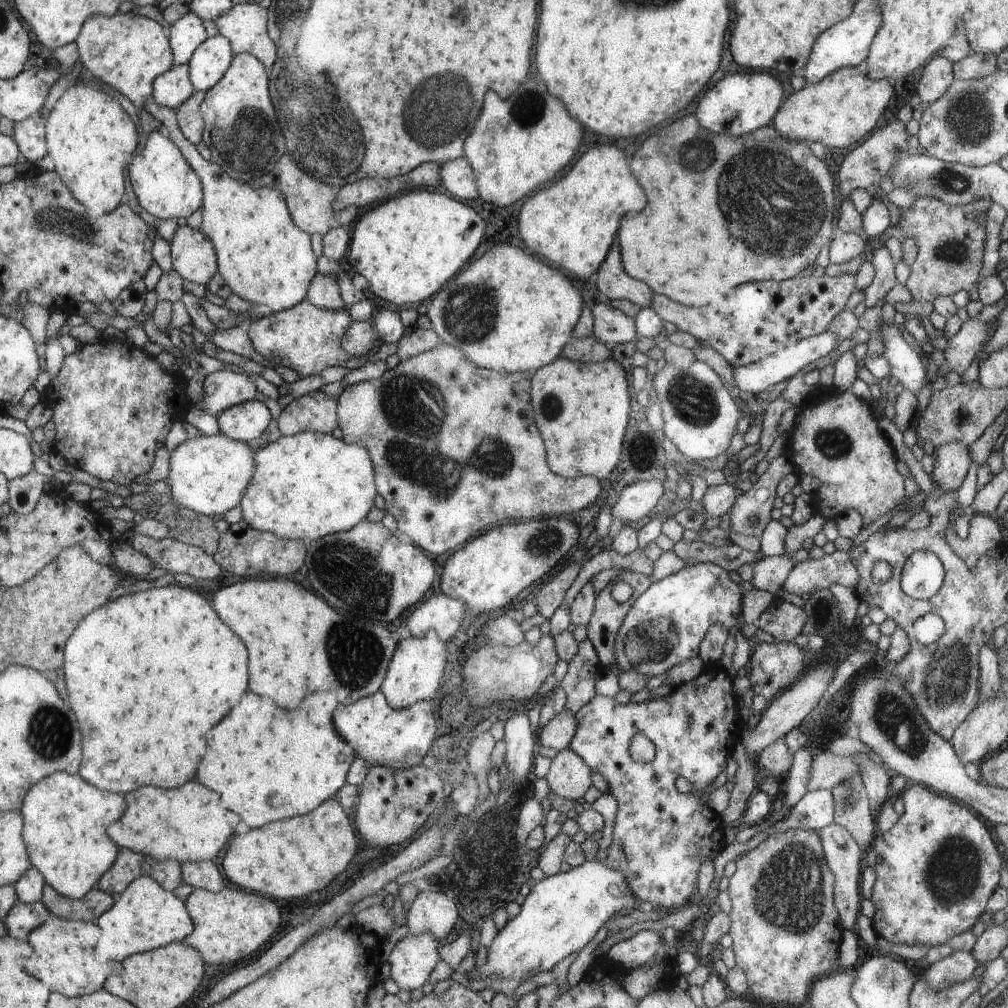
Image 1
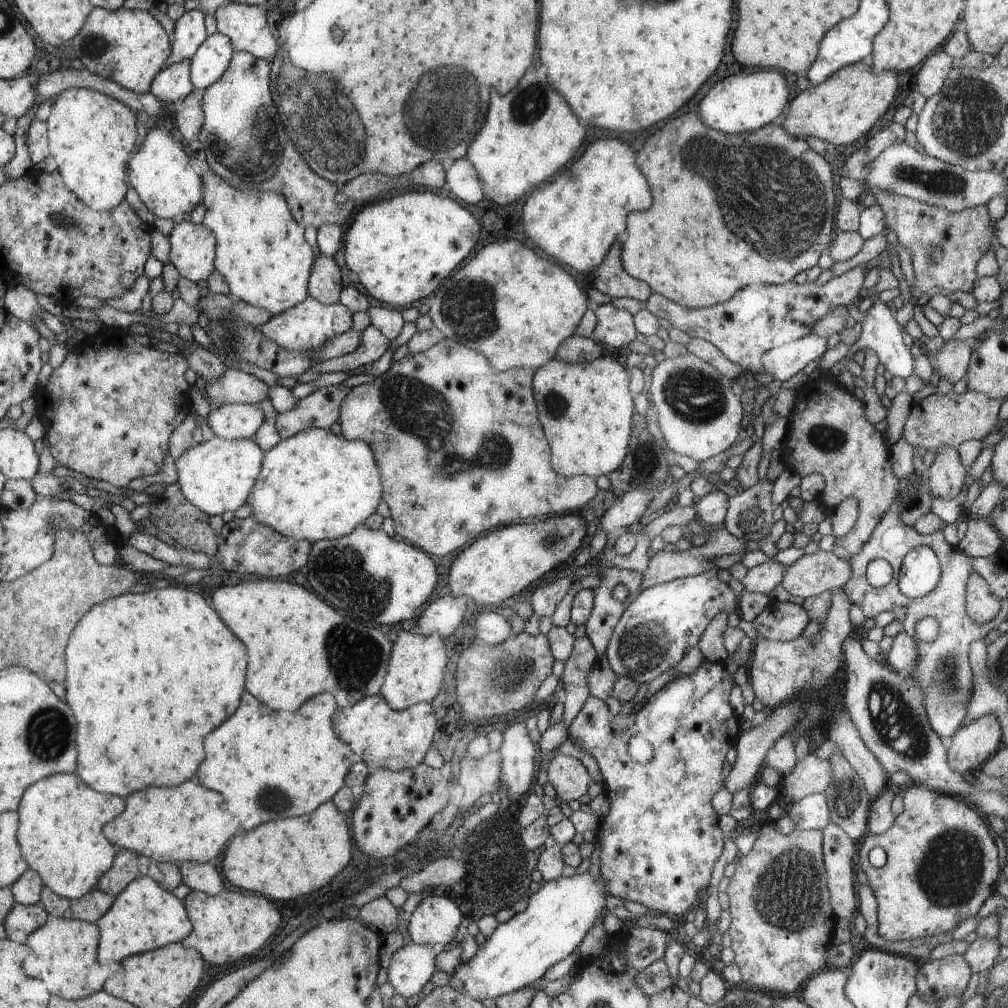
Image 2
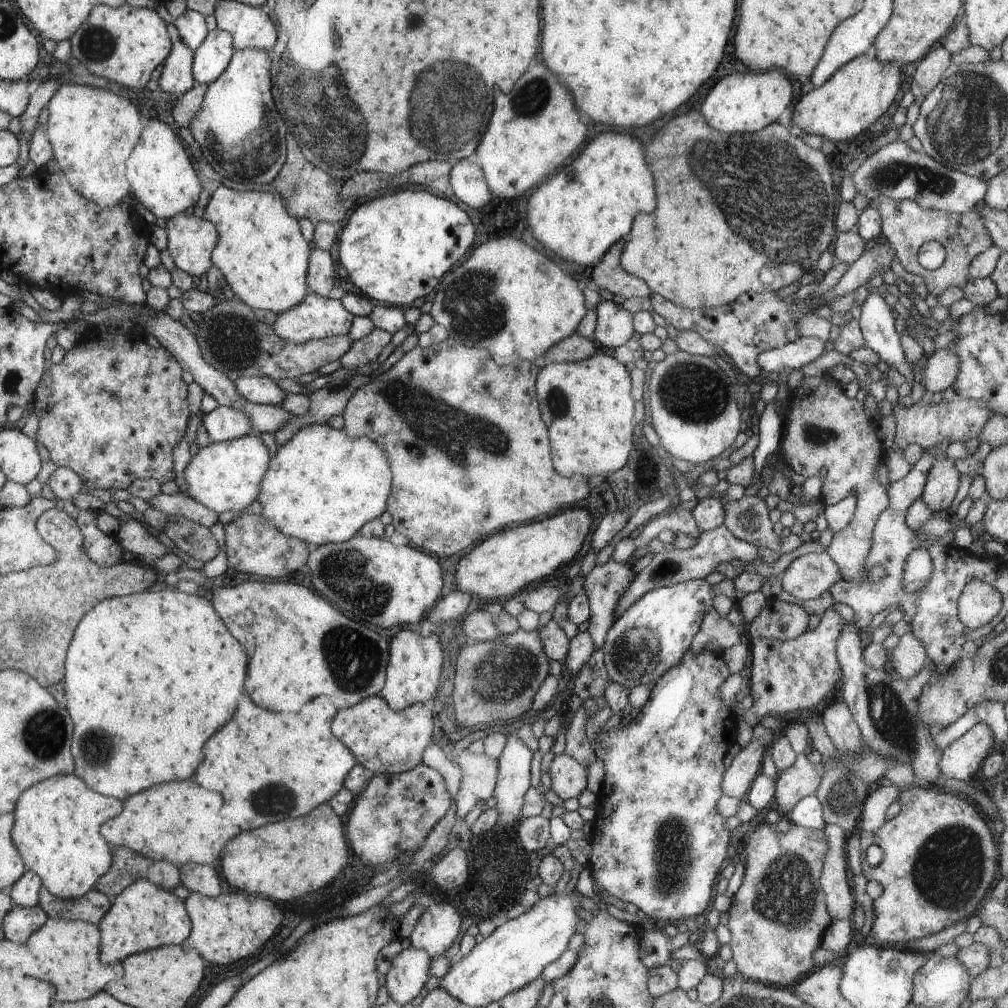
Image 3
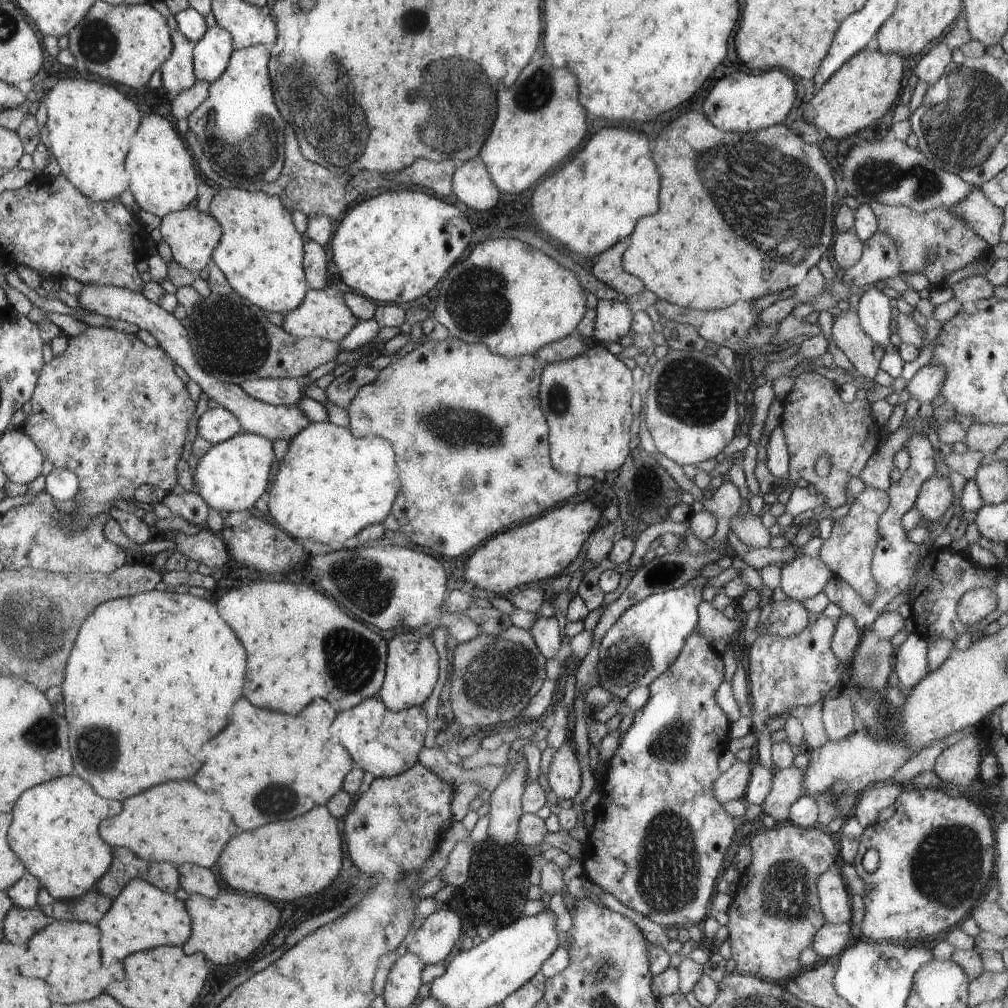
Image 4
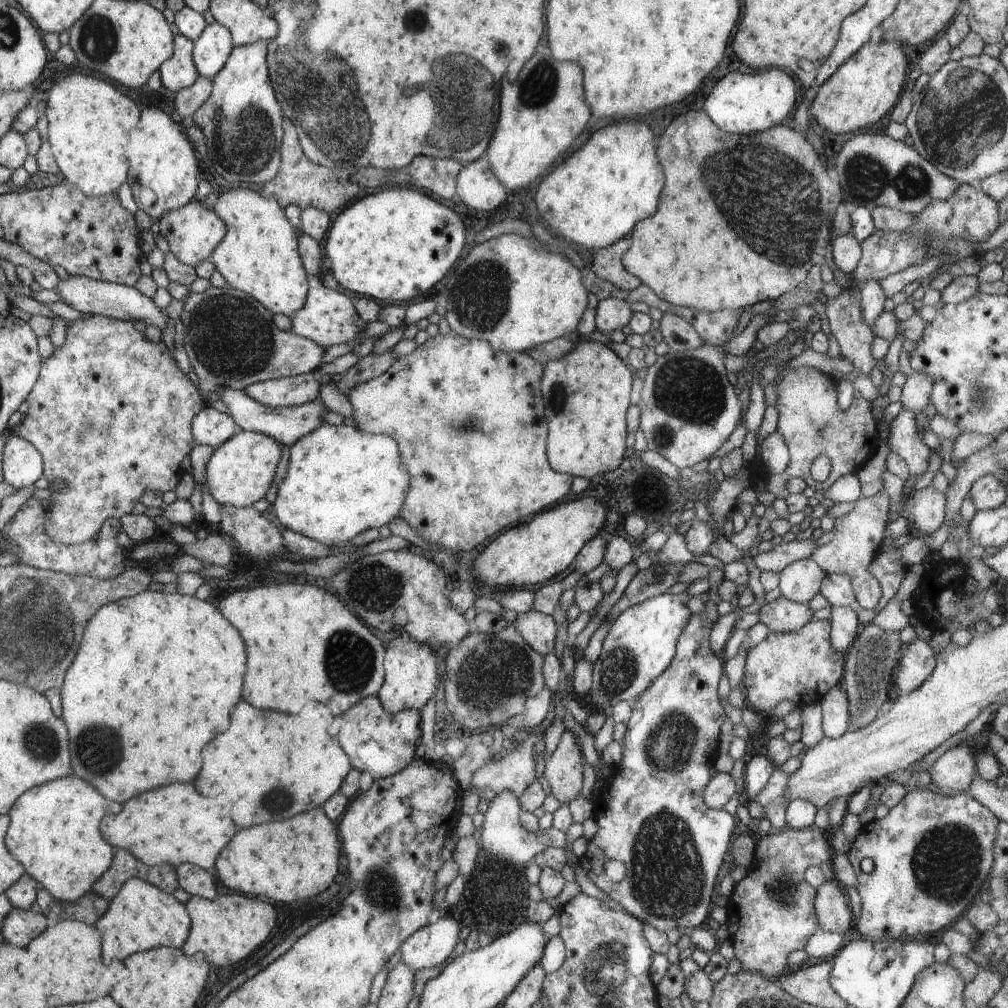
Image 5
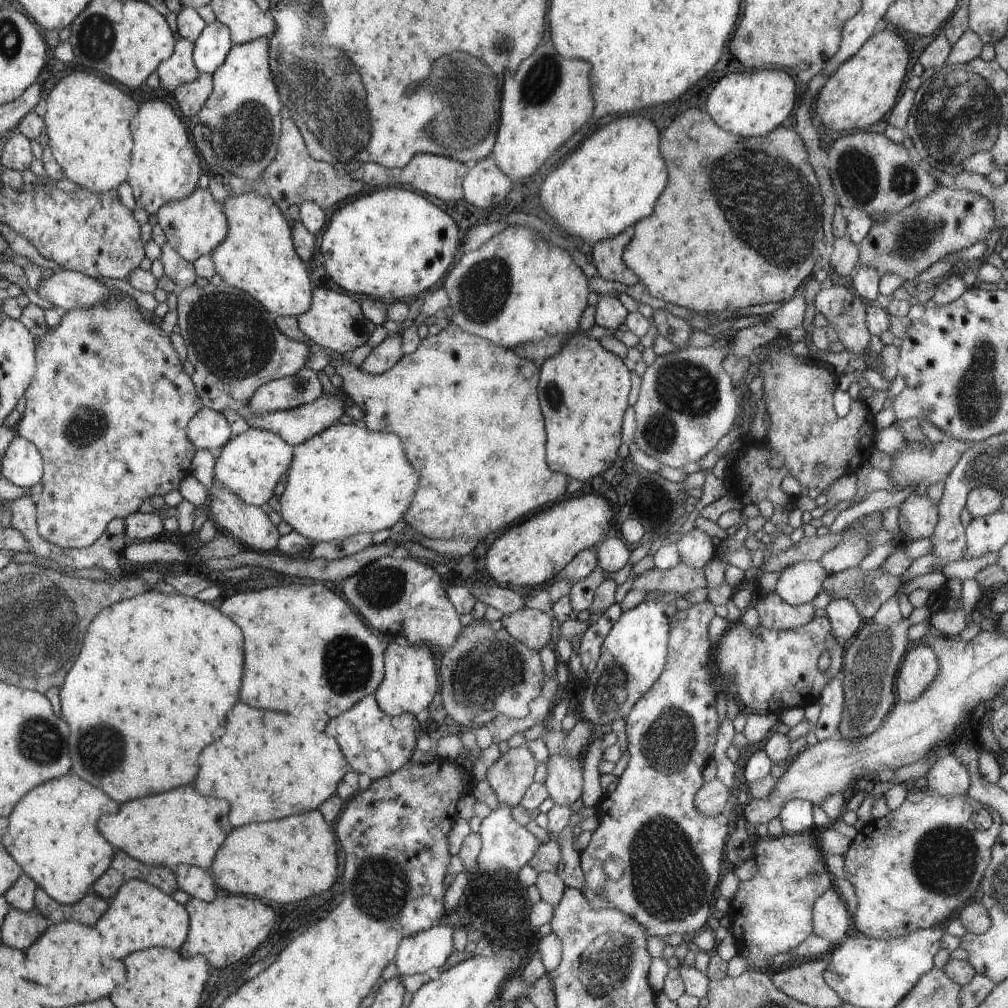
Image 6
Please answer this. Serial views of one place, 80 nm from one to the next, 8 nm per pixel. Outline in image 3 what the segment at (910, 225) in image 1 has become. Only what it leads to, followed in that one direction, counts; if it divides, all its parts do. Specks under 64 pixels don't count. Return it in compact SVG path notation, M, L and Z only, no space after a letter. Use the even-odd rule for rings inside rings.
M878 194L869 202L868 206L875 208L880 213L881 230L897 255L902 268L906 272L921 276L926 283L929 294L936 297L942 294L948 286L957 286L961 289L970 280L968 267L972 260L993 245L984 226L982 215L975 208L969 209L964 214L949 213L940 209L923 209L908 199L895 201ZM930 240L940 242L946 251L946 258L942 266L935 270L924 269L918 263L920 246Z

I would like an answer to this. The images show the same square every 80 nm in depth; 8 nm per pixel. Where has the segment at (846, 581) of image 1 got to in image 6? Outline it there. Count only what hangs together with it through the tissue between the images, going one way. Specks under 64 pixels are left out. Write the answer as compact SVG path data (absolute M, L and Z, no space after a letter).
M802 561L781 571L774 592L791 607L812 603L829 576L818 561Z

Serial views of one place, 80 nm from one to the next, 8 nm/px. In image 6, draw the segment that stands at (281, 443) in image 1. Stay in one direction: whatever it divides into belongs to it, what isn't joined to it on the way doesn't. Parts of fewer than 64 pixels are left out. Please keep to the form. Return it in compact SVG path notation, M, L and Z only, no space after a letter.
M338 422L307 442L294 446L293 450L286 490L279 499L279 515L292 530L314 543L351 537L358 533L373 535L380 530L390 530L403 520L411 508L421 483L420 473L406 458L401 438L394 433L372 431L364 425Z

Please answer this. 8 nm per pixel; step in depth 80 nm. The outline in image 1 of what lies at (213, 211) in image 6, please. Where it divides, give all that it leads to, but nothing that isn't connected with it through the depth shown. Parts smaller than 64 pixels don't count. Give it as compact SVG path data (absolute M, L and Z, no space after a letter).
M178 227L171 244L173 269L188 282L208 285L217 271L215 245L203 230Z

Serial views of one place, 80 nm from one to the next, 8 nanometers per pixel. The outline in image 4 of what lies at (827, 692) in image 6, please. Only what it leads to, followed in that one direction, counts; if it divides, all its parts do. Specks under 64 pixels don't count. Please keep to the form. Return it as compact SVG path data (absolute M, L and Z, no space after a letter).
M848 694L828 698L822 703L823 727L829 740L844 740L854 734L855 708Z

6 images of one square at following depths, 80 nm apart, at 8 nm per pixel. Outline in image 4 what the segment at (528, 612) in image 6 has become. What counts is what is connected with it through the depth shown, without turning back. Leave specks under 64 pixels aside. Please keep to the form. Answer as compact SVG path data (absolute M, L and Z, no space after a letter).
M538 617L528 632L548 659L563 657L560 649L562 644L560 626L556 617Z

